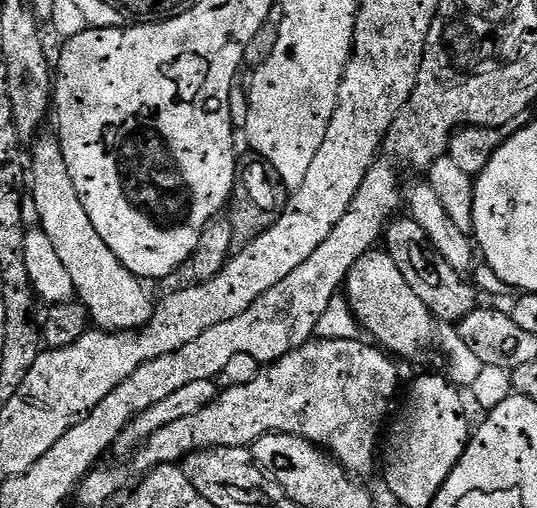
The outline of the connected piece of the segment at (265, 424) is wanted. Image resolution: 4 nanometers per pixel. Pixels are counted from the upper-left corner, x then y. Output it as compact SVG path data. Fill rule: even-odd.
M363 338L359 339L317 339L303 343L298 349L294 349L290 353L286 353L286 357L282 357L276 363L269 363L258 373L258 377L254 377L254 381L246 381L246 385L234 385L233 387L225 386L223 390L217 394L214 401L210 401L210 405L206 405L206 409L198 409L198 413L193 413L190 417L181 417L179 421L173 421L171 425L158 429L158 433L154 433L144 443L136 448L131 456L130 462L132 467L139 473L147 473L153 471L156 467L161 467L167 463L179 464L187 455L202 449L214 449L215 447L247 447L251 448L254 441L258 441L263 435L300 435L306 441L315 443L317 447L328 452L336 462L341 463L344 470L353 477L364 477L360 475L368 475L372 470L378 467L378 444L382 439L382 432L385 430L386 424L389 422L390 416L393 414L392 402L396 399L396 390L400 387L400 371L391 363L389 352L381 349L379 346L373 345L371 342L364 343Z

